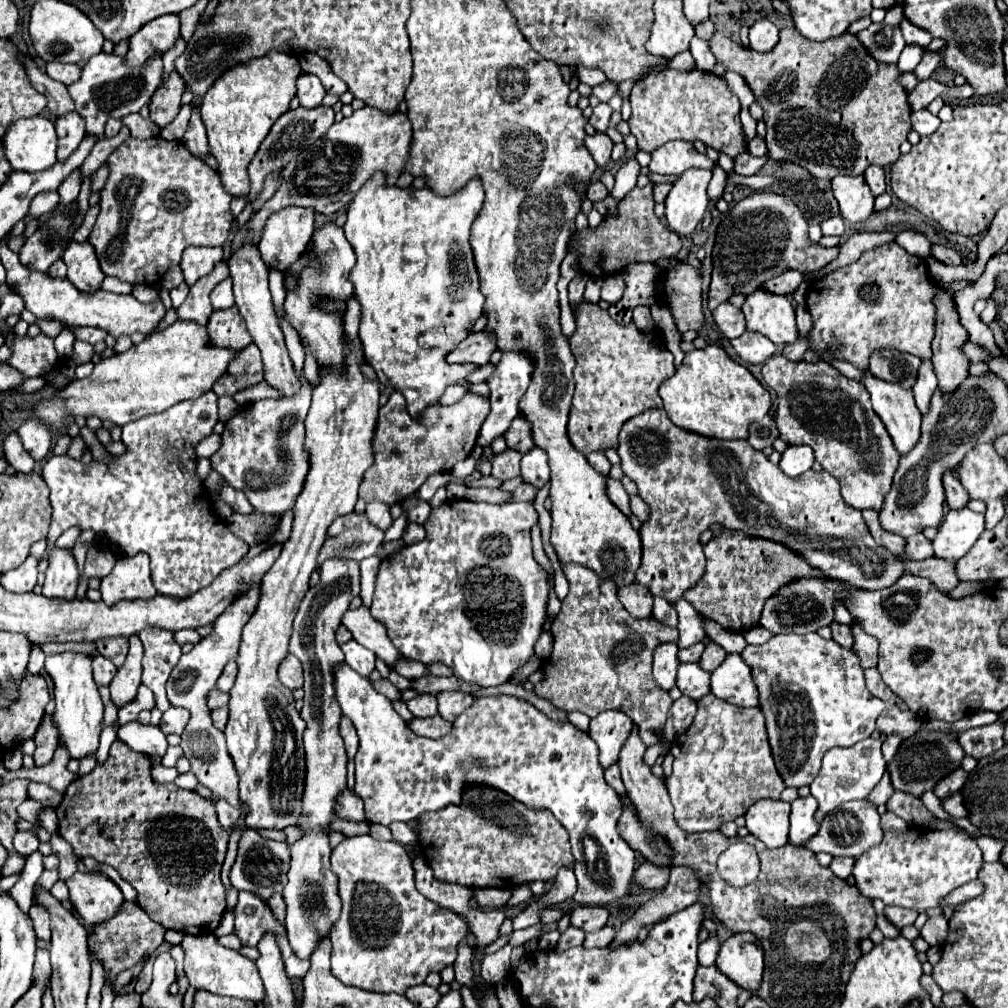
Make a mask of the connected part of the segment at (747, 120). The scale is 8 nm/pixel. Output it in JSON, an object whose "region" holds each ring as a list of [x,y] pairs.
{"region":[[[742,108],[740,116],[742,116],[742,126],[746,128],[746,138],[748,140],[754,138],[756,136],[756,120],[750,116],[750,110],[748,108]]]}

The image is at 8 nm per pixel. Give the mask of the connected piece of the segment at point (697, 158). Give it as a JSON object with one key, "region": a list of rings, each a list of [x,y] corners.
{"region":[[[686,140],[666,142],[664,146],[656,148],[652,152],[652,160],[648,164],[650,172],[664,174],[664,176],[680,176],[688,168],[714,170],[714,166],[716,164],[708,156],[696,152],[694,144],[686,142]]]}

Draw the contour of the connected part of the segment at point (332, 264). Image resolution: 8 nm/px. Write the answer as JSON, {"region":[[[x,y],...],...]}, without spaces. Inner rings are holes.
{"region":[[[326,222],[322,228],[318,228],[312,236],[314,250],[308,256],[300,256],[288,272],[300,274],[300,288],[298,292],[288,292],[284,302],[284,312],[290,324],[304,334],[304,342],[308,344],[312,356],[318,364],[324,364],[328,368],[334,368],[336,372],[344,370],[344,354],[342,354],[342,334],[344,324],[338,314],[324,314],[318,308],[318,300],[348,300],[354,294],[354,286],[348,280],[350,270],[356,264],[356,254],[350,246],[350,242],[344,238],[344,230],[338,228],[332,222]]]}

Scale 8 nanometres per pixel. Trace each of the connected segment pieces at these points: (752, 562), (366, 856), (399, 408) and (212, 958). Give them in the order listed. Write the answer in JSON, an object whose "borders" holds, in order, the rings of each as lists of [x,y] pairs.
{"borders":[[[[724,530],[718,538],[712,538],[704,546],[704,556],[706,572],[684,592],[684,598],[696,608],[698,614],[732,632],[746,632],[758,626],[762,604],[778,588],[782,588],[782,584],[790,584],[794,576],[822,576],[822,572],[810,568],[802,558],[794,556],[794,552],[782,548],[782,544],[750,538],[738,530]]],[[[352,836],[332,852],[332,872],[338,876],[338,894],[342,900],[342,914],[338,924],[330,930],[332,940],[332,974],[348,986],[368,992],[396,992],[404,994],[408,988],[424,984],[430,972],[442,972],[456,960],[456,948],[468,934],[468,924],[458,914],[438,908],[426,900],[414,886],[412,856],[408,850],[390,840],[374,840],[372,836]]],[[[394,392],[388,398],[386,406],[380,408],[378,424],[372,438],[374,464],[364,472],[360,484],[360,498],[364,502],[382,500],[388,506],[400,504],[406,496],[416,492],[416,478],[426,480],[430,474],[450,472],[456,462],[470,456],[476,444],[478,430],[488,412],[488,398],[466,392],[464,398],[452,406],[428,406],[418,420],[406,412],[404,396],[400,392]]],[[[186,934],[182,940],[182,948],[184,948],[184,972],[190,986],[208,990],[218,996],[232,996],[252,1002],[264,1000],[264,986],[258,976],[256,964],[250,958],[242,956],[240,952],[218,944],[218,938],[214,934],[202,934],[202,936]]]]}

